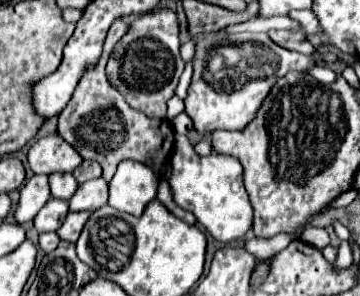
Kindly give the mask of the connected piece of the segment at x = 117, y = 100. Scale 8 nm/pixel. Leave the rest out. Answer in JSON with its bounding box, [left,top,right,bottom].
[59,20,175,182]

